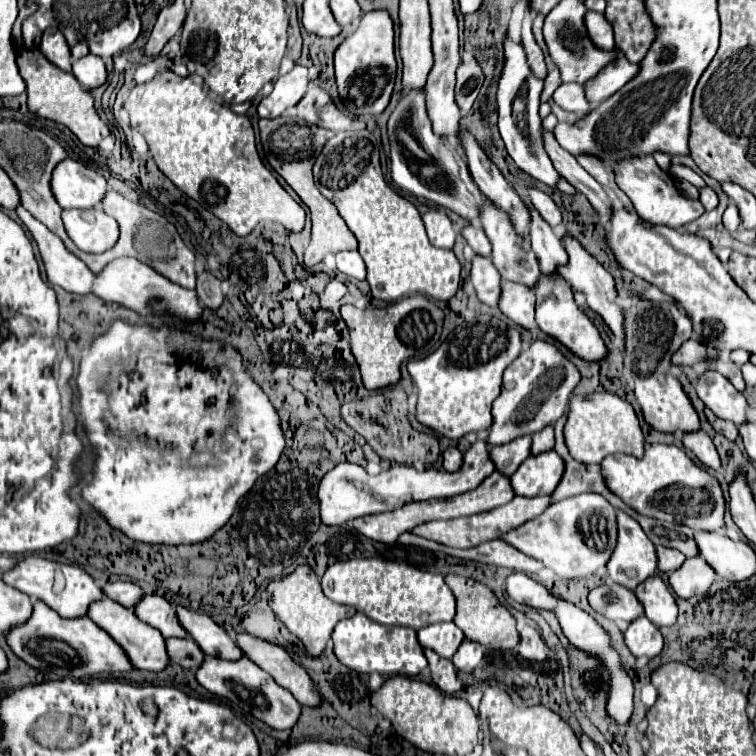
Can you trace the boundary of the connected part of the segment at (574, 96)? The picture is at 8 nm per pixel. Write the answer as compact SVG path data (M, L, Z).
M562 83L553 95L553 101L565 109L565 111L571 111L571 113L577 113L577 115L587 115L591 111L591 105L589 101L585 99L585 91L582 85L578 83Z

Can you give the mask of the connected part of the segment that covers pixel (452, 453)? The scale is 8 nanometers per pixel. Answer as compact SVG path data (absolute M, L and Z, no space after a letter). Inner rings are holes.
M449 447L443 451L443 469L445 471L457 471L461 467L463 453L457 447Z

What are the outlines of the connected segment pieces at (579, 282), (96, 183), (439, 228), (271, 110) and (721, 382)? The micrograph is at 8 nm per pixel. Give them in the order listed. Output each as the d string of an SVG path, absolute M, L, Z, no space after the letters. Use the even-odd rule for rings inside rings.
M569 233L563 237L563 245L565 245L565 251L567 251L567 255L569 255L569 261L567 261L567 265L561 265L559 273L563 275L563 279L565 279L575 291L583 291L583 293L587 295L587 305L589 305L595 313L599 313L599 315L603 317L603 321L609 325L609 329L611 329L615 335L623 337L623 309L615 303L617 289L615 289L615 281L613 281L611 273L609 273L603 265L599 265L599 261L597 261L595 257L591 257L591 255L583 249L583 245L581 245L575 237L571 237Z
M63 159L51 177L51 191L63 209L91 209L107 193L107 181L75 159Z
M431 209L429 213L423 215L423 223L425 223L425 229L427 229L429 241L435 247L441 247L441 249L451 249L453 247L457 233L453 231L451 219L443 211Z
M295 65L287 75L281 75L275 83L275 89L259 103L257 113L259 117L275 119L279 117L287 107L293 107L301 101L307 89L307 67Z
M703 371L695 383L697 397L721 419L729 419L735 425L747 421L747 401L731 385L727 377L717 371Z

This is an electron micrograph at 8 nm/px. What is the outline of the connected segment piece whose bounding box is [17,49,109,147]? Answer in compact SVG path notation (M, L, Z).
M39 49L21 51L17 55L17 67L27 85L27 95L29 95L27 105L29 105L31 113L35 113L43 119L63 123L77 135L77 139L83 145L89 145L89 147L97 147L109 135L109 127L99 119L99 115L93 109L91 93L79 85L79 81L75 79L73 73L57 69L53 63L49 63L45 59L45 55Z

